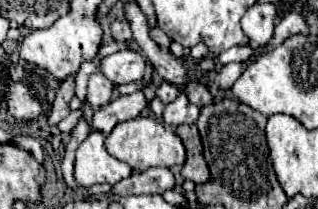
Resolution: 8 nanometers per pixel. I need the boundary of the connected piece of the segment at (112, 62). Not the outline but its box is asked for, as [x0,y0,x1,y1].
[100,49,146,83]

